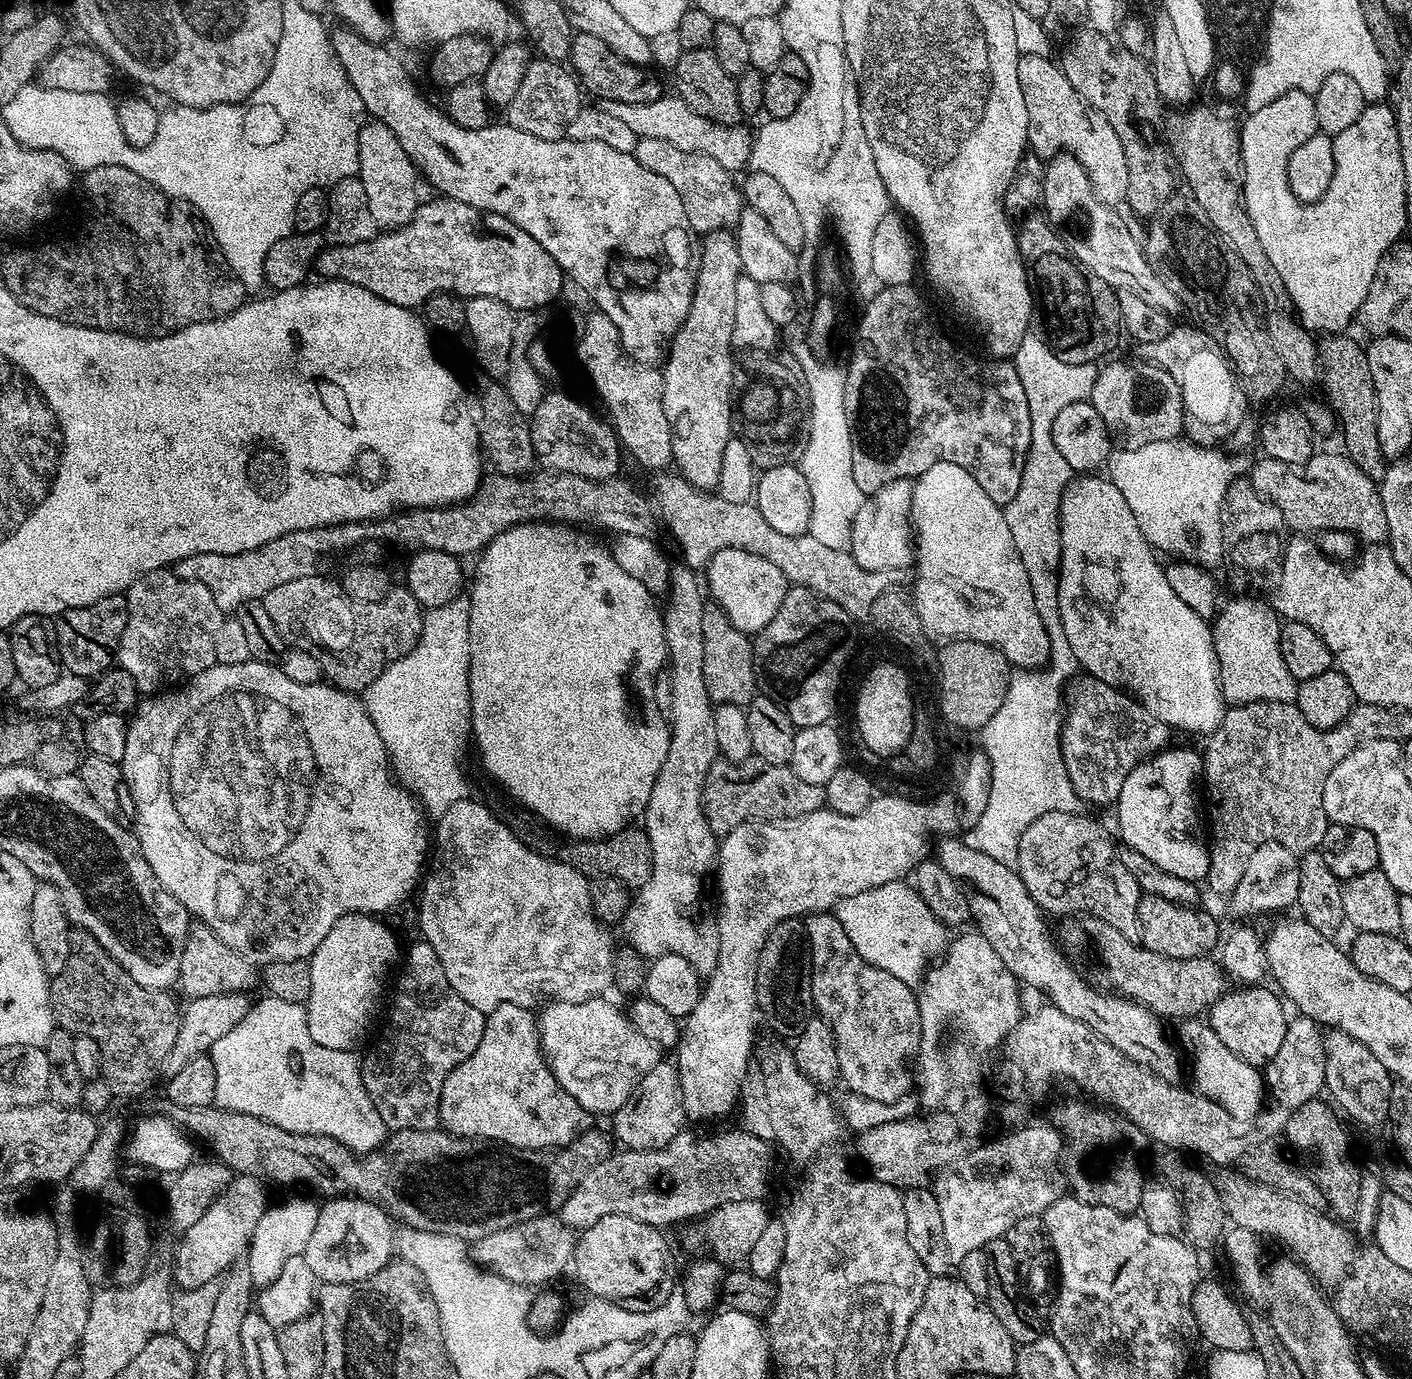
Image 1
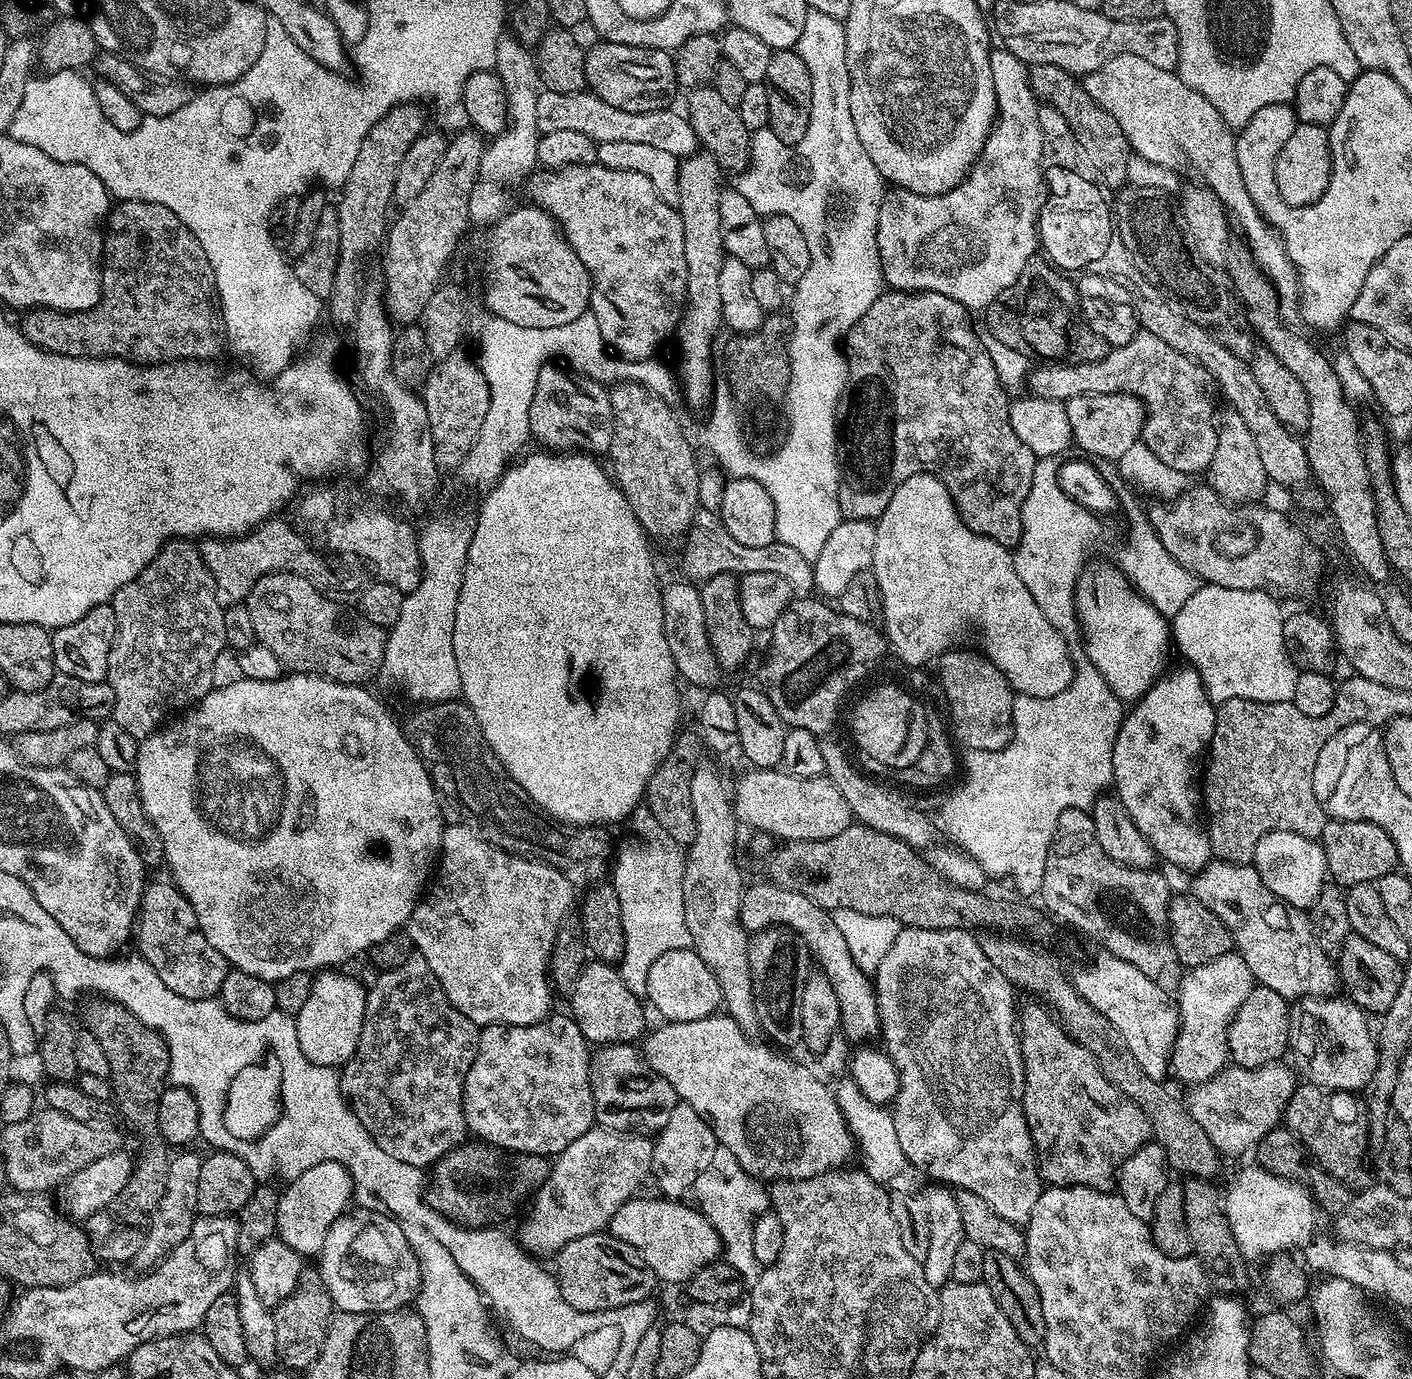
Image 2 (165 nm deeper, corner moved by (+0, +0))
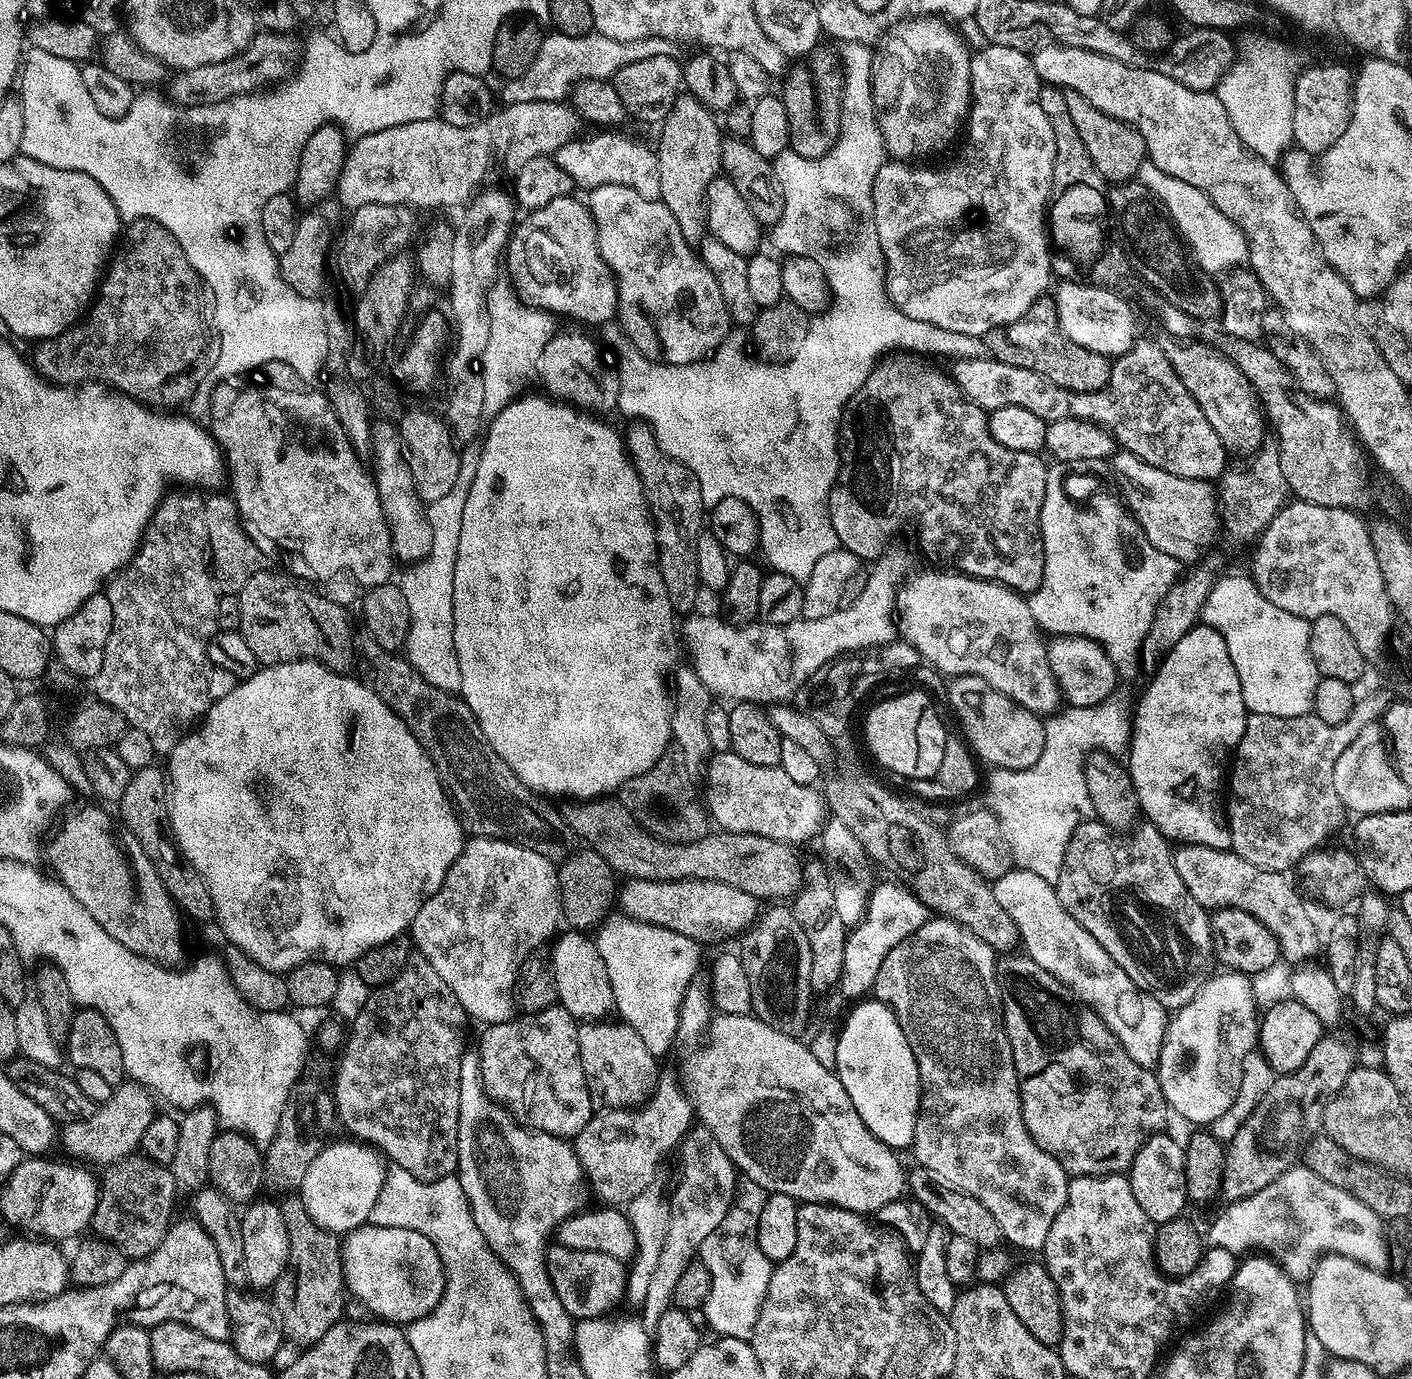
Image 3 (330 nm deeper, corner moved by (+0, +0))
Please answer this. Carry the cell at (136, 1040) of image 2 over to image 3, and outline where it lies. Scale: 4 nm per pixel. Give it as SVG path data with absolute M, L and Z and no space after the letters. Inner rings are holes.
M133 1154L127 1160L120 1160L115 1166L109 1167L104 1176L104 1184L99 1185L100 1197L92 1215L90 1225L95 1239L112 1244L129 1261L145 1260L151 1252L162 1246L162 1238L166 1238L168 1227L174 1222L172 1207L176 1204L178 1185L171 1167L161 1166L140 1154Z

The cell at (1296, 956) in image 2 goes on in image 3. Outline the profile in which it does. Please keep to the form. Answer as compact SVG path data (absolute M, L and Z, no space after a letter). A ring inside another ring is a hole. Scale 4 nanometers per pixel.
M1201 844L1179 845L1172 861L1193 903L1202 905L1206 910L1231 908L1234 904L1244 902L1246 888L1256 880L1262 880L1260 868L1246 862L1231 850L1204 847Z

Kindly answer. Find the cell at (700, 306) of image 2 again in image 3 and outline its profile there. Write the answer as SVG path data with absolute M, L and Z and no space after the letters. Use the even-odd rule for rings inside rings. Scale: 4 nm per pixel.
M681 94L677 96L670 114L666 114L663 124L659 125L658 132L660 132L660 141L654 144L654 151L658 158L659 200L668 207L670 214L674 214L674 218L678 218L678 226L682 226L682 234L688 239L688 243L693 246L699 245L708 232L708 211L704 205L704 194L710 182L722 172L720 164L721 125L714 113L706 106L702 106L702 102L698 102L693 96Z

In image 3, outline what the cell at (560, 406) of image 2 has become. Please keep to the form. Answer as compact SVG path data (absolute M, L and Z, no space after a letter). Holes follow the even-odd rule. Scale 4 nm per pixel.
M556 332L552 337L548 336L544 349L538 354L535 375L553 397L571 400L600 414L608 414L604 412L616 408L620 393L619 371L604 365L595 338L584 332Z

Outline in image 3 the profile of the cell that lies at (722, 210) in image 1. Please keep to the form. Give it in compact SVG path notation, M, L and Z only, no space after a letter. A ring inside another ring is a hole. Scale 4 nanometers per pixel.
M600 130L597 136L584 136L568 139L565 144L554 153L554 159L572 179L577 189L591 190L598 186L630 186L630 190L638 190L642 198L660 199L658 186L658 158L651 147L638 144L634 140L627 140L619 136L616 130Z

